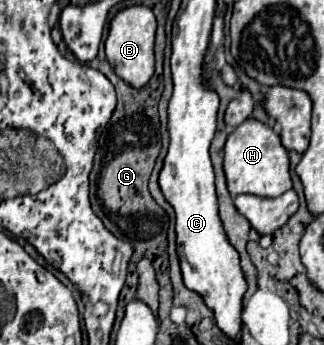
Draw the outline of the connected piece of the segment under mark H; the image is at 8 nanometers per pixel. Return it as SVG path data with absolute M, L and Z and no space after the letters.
M256 118L244 120L226 140L224 148L224 172L228 180L228 190L232 196L256 194L266 198L276 198L292 188L290 160L288 152L280 142L280 136Z

